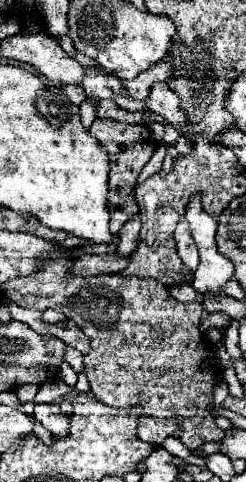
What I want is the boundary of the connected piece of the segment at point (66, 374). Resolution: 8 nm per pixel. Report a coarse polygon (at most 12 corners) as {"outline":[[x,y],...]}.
{"outline":[[64,361],[60,365],[60,379],[74,387],[78,373]]}

